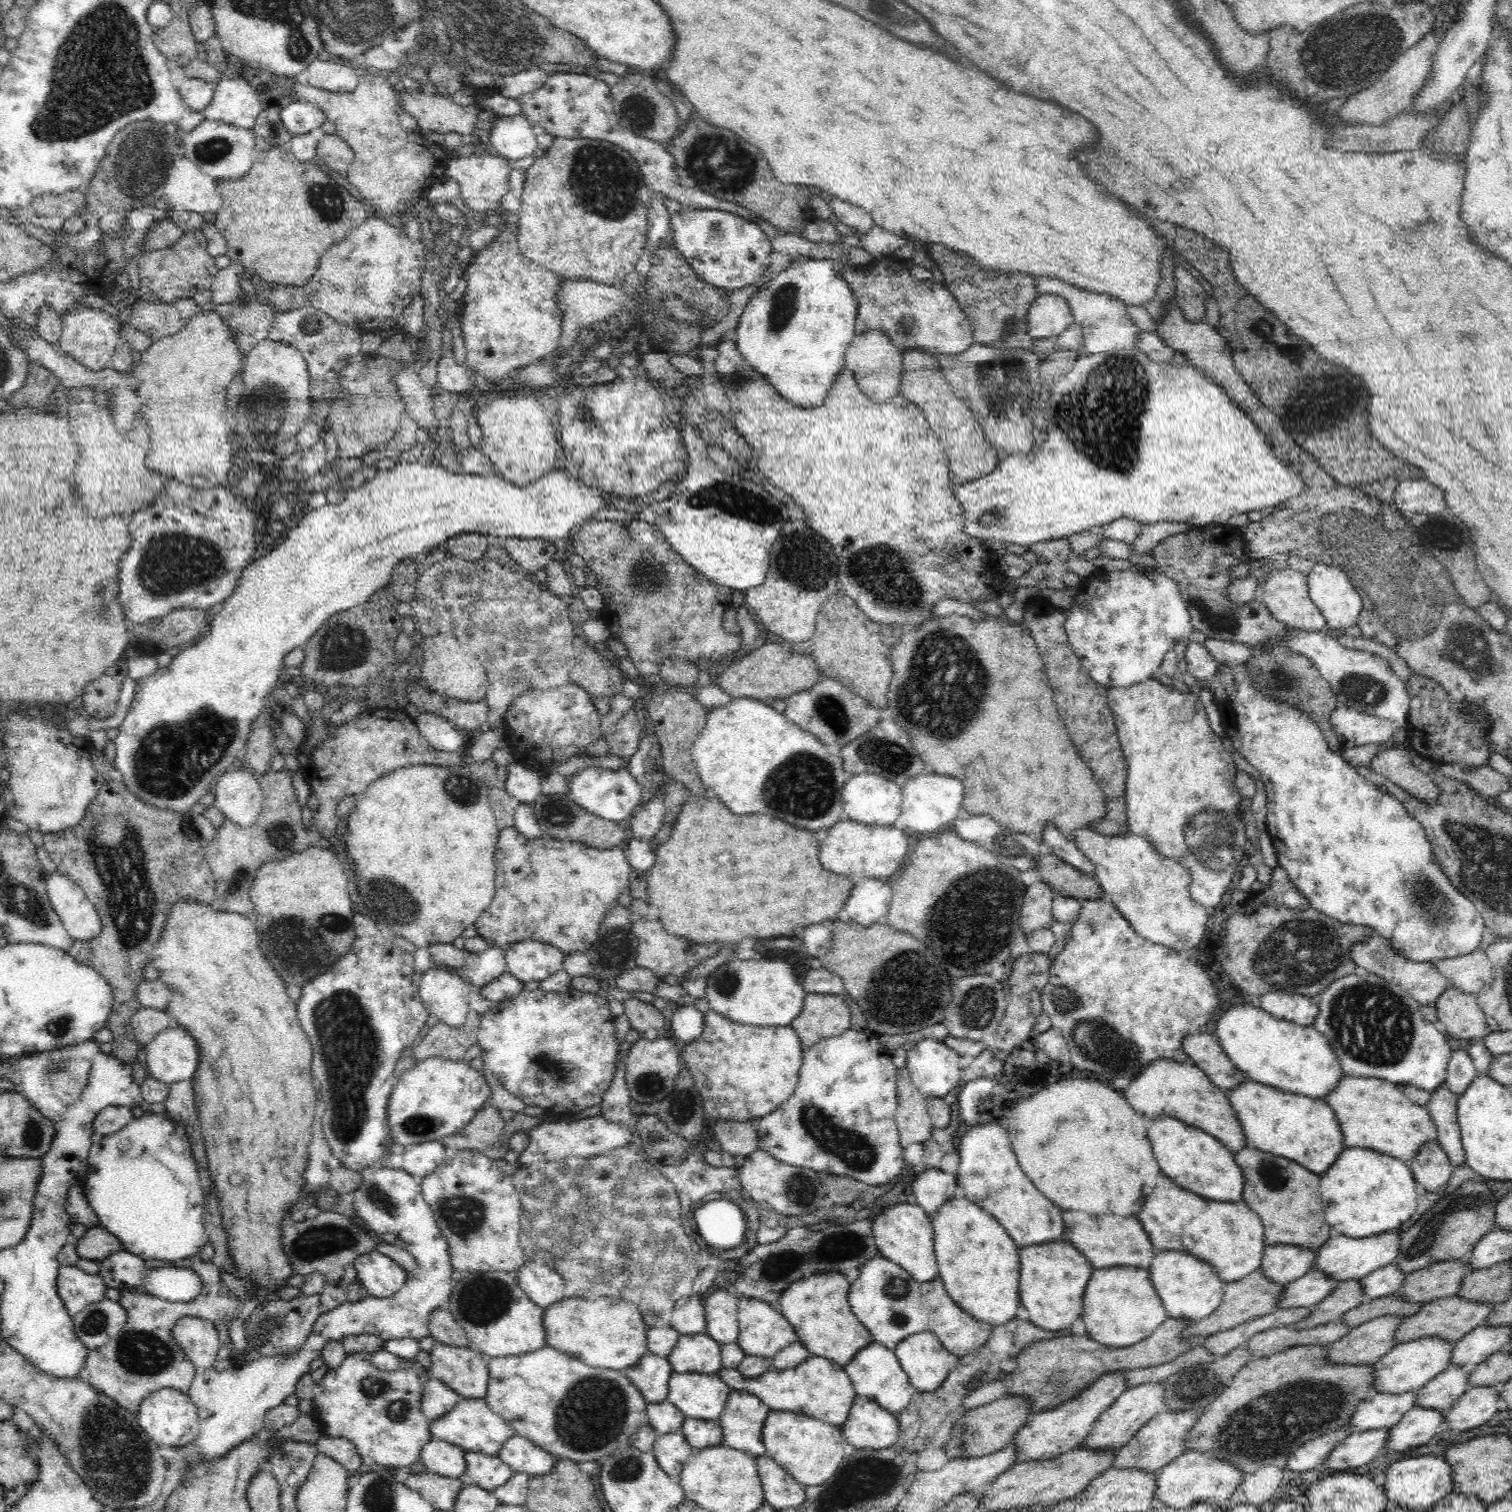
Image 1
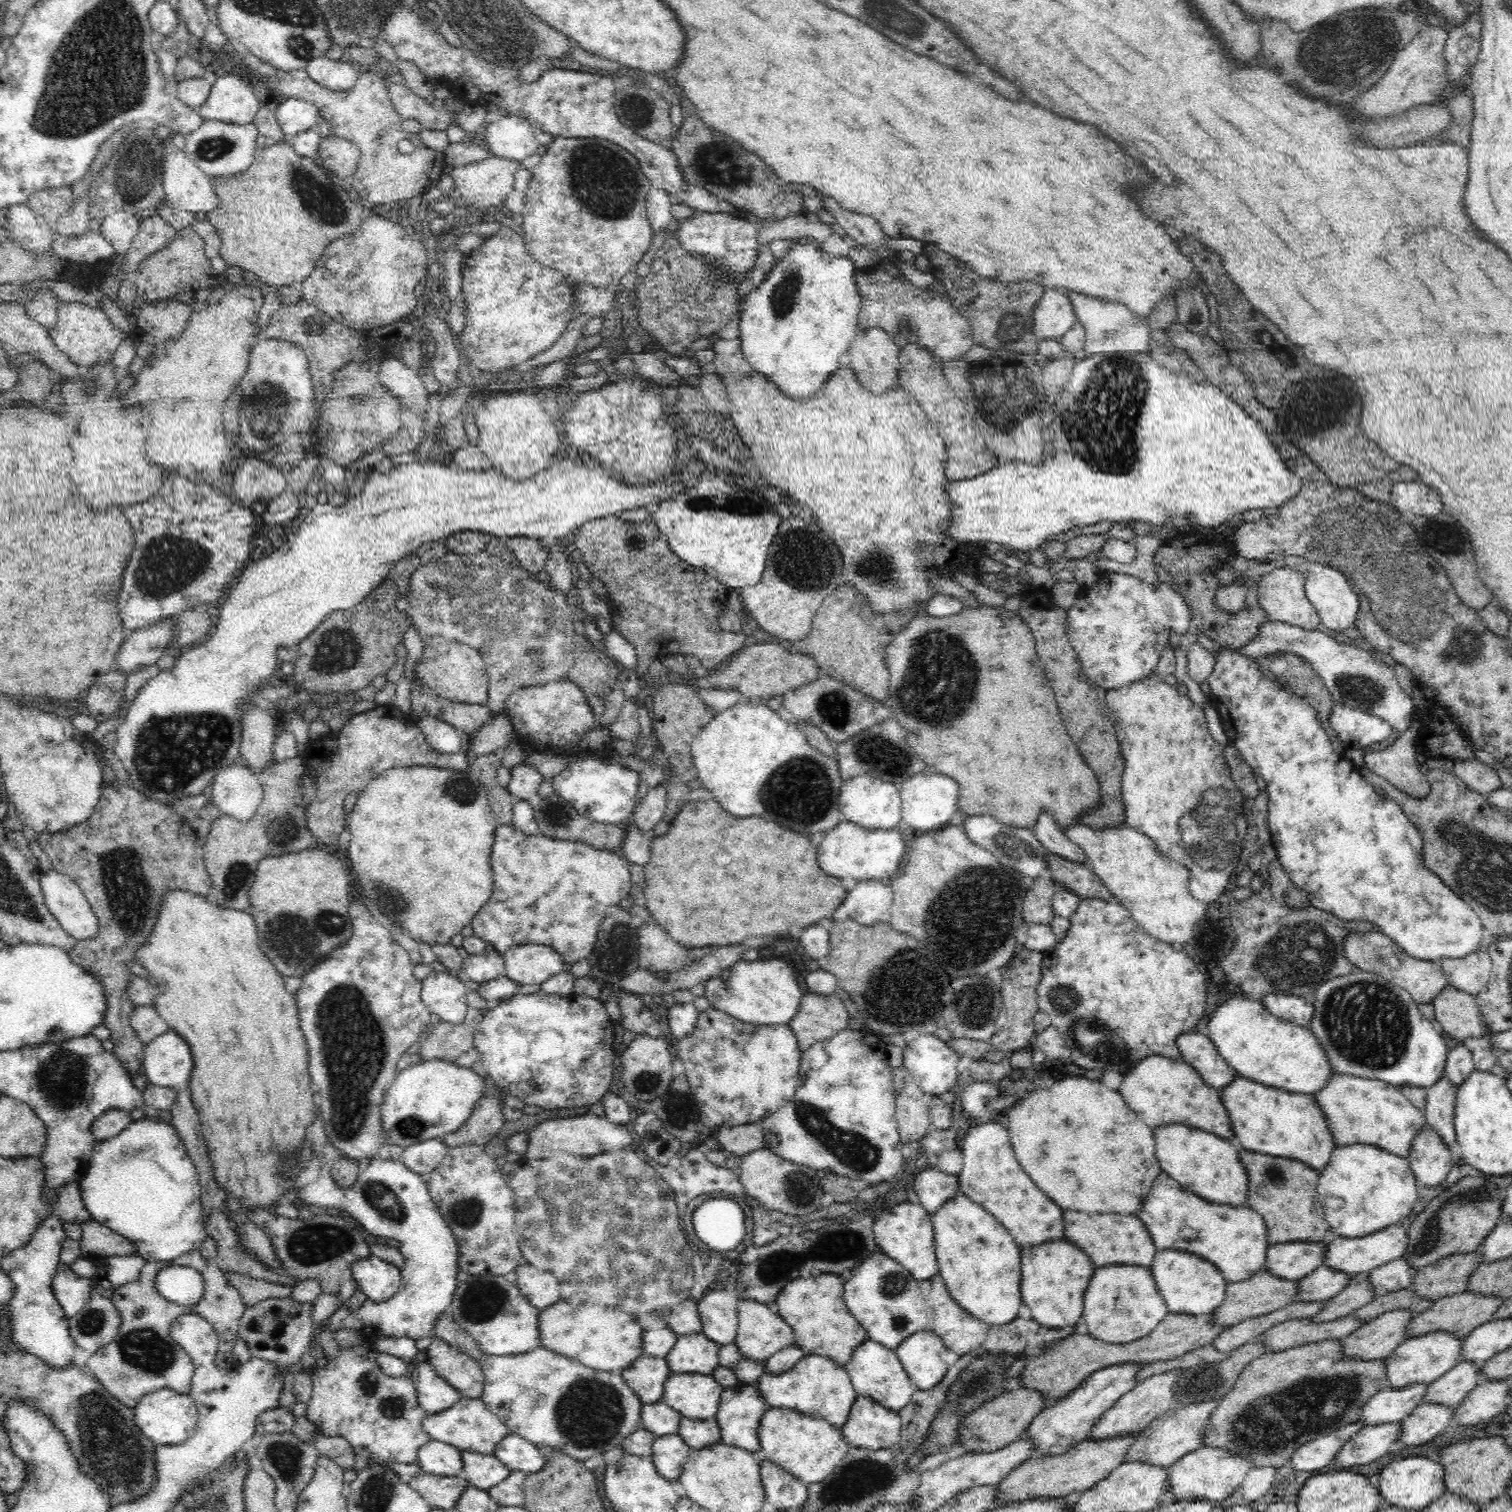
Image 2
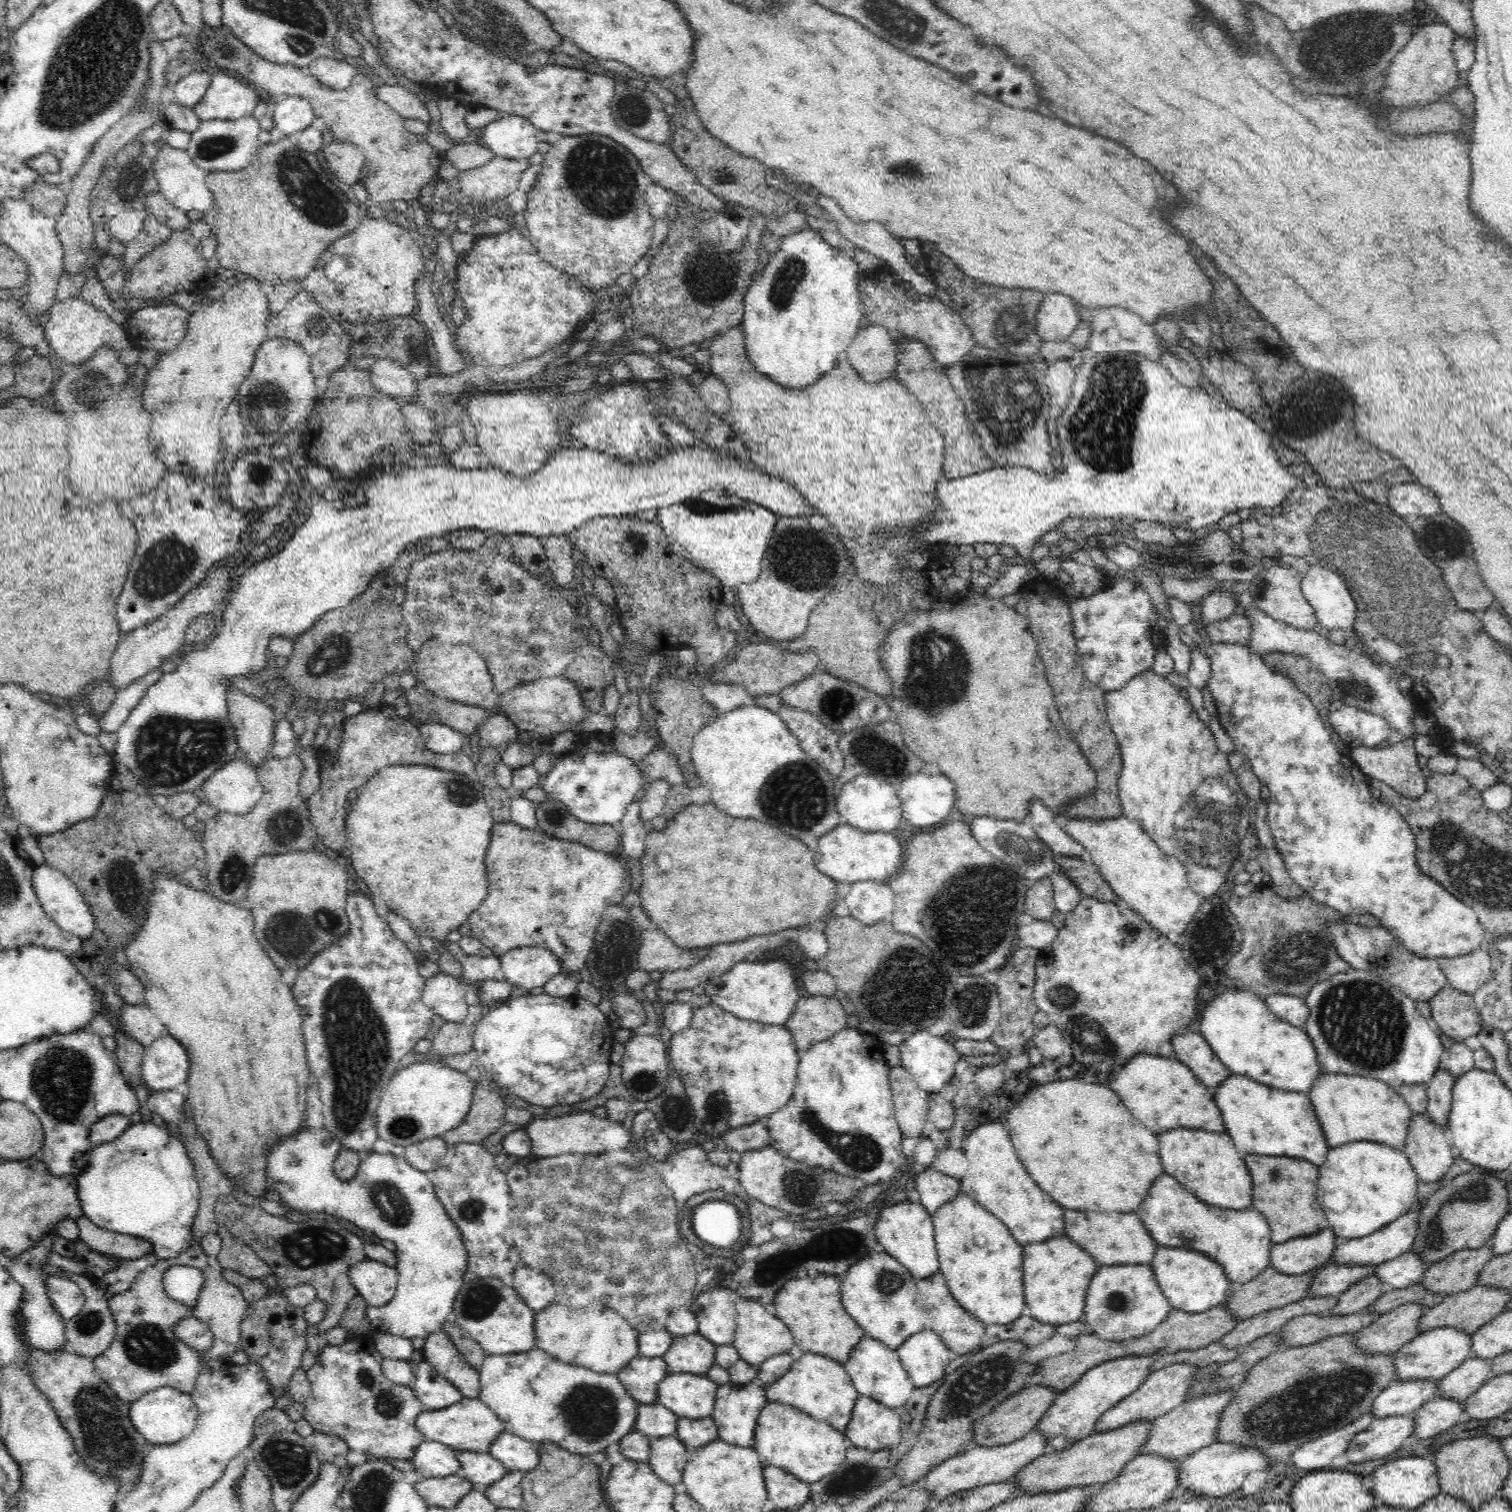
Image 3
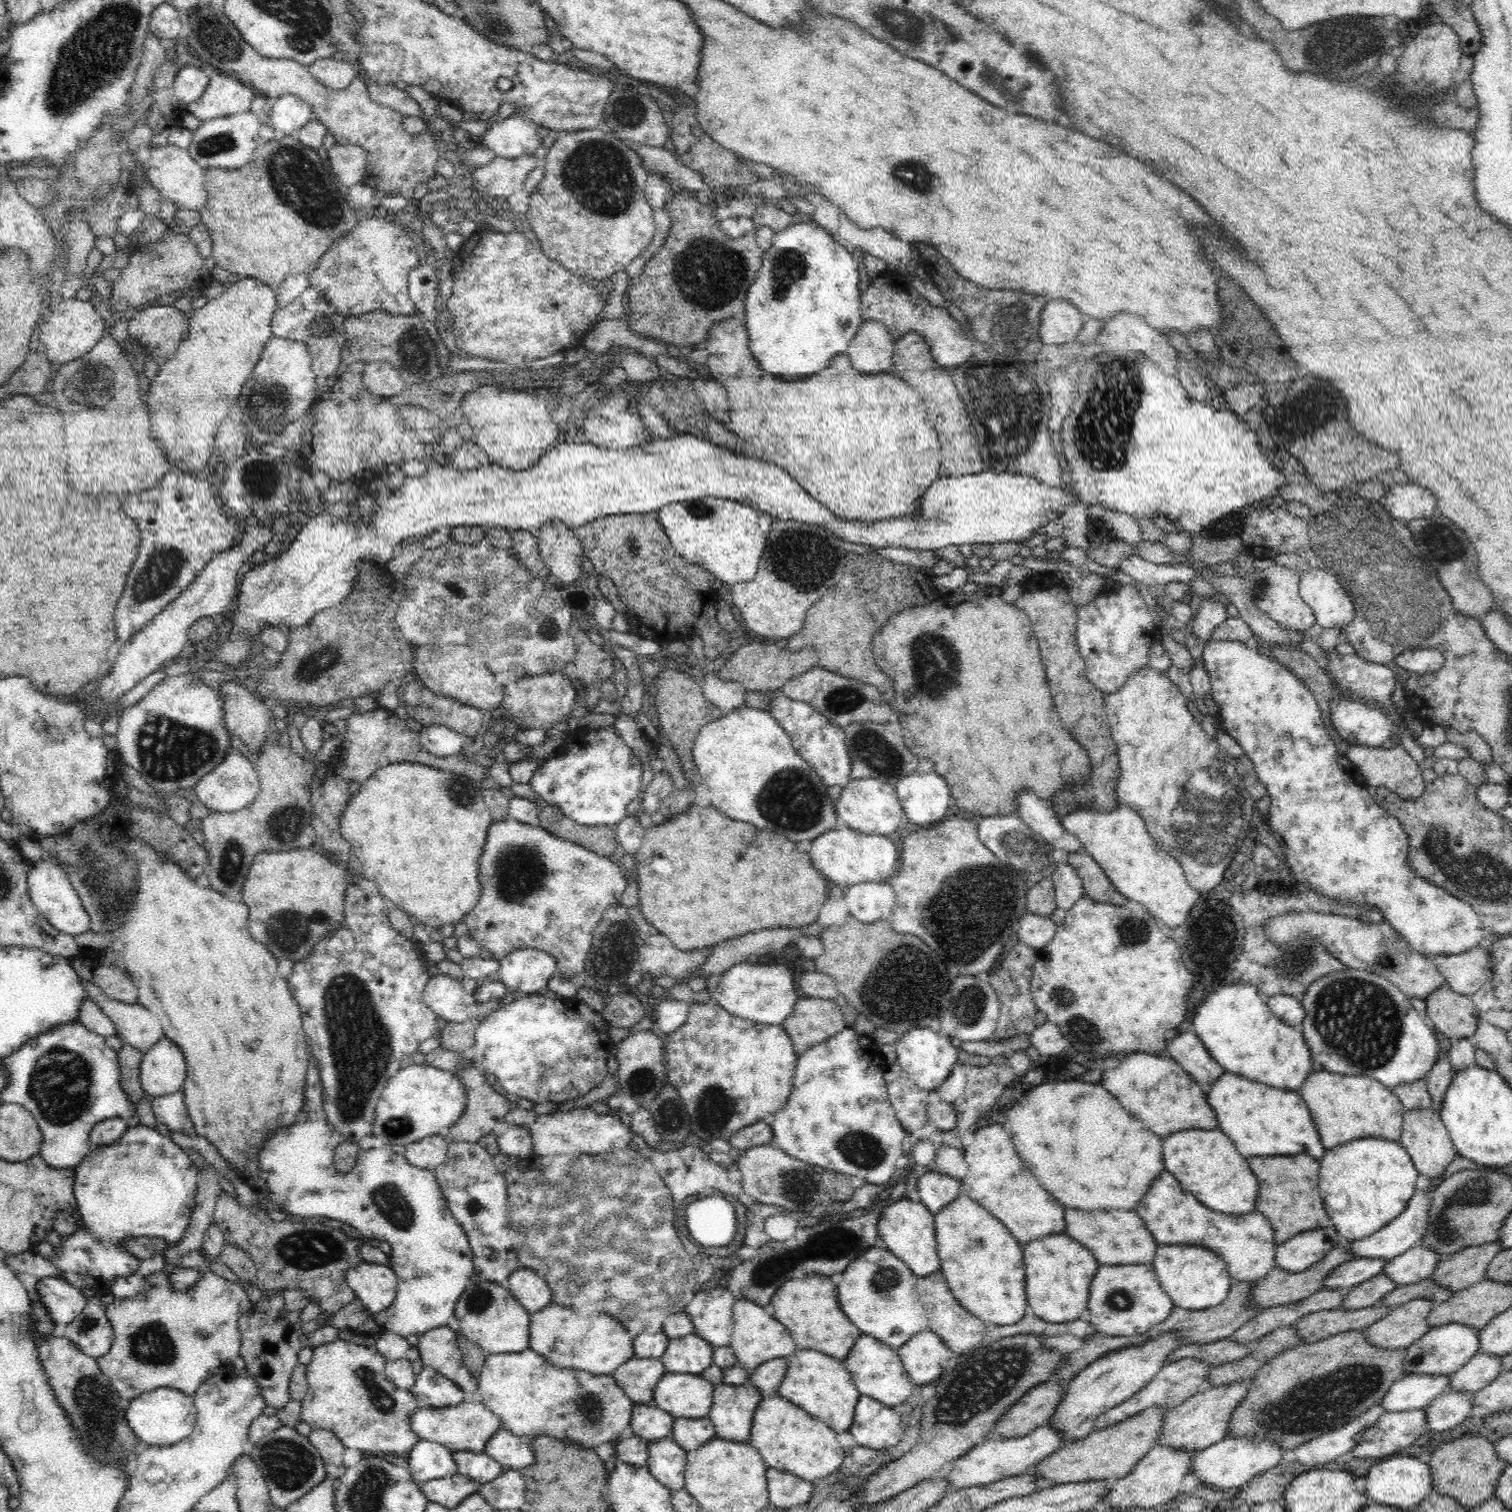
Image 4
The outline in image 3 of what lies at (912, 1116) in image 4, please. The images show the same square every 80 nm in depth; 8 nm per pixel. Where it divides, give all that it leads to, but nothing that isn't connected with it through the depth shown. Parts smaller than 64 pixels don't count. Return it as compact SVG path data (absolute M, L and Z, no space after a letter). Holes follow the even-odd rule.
M901 1065L891 1067L888 1073L895 1117L903 1137L921 1138L928 1120L929 1091L918 1086L912 1075Z

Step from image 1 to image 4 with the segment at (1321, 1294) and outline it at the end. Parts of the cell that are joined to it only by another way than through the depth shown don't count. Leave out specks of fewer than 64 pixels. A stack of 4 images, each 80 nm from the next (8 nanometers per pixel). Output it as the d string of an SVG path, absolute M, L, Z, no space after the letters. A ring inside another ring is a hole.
M1358 1257L1348 1262L1344 1262L1334 1268L1326 1280L1324 1280L1324 1289L1342 1289L1351 1291L1358 1284L1374 1278L1376 1274L1384 1271L1387 1260L1380 1258Z

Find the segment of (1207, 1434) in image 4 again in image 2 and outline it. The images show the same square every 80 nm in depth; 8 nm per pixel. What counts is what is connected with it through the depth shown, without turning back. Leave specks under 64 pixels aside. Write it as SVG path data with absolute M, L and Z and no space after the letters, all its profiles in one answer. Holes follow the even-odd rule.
M1220 1399L1200 1401L1197 1403L1178 1405L1171 1408L1164 1415L1157 1417L1150 1427L1146 1427L1132 1444L1132 1448L1126 1452L1126 1461L1144 1461L1152 1465L1160 1465L1170 1468L1174 1466L1182 1456L1194 1452L1202 1446L1202 1438L1207 1425L1210 1423L1214 1408L1220 1404Z

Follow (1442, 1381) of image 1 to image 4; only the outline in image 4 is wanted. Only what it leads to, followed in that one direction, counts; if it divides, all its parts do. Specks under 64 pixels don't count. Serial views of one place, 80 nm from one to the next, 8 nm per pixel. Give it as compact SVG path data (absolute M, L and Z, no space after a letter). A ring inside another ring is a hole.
M1478 1352L1454 1375L1451 1375L1451 1390L1466 1392L1470 1399L1484 1388L1487 1388L1497 1376L1502 1374L1501 1357Z

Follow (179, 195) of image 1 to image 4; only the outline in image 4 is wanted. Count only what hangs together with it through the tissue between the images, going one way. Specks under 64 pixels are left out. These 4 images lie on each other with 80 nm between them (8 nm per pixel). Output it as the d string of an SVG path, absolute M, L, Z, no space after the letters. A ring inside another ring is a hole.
M169 144L168 146L151 146L151 157L146 163L146 175L149 182L159 190L159 194L174 202L180 209L200 210L208 204L208 192L205 189L205 168L200 166L189 153Z

